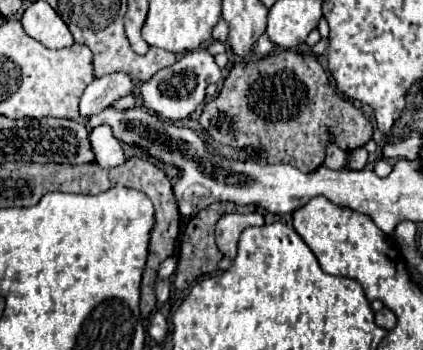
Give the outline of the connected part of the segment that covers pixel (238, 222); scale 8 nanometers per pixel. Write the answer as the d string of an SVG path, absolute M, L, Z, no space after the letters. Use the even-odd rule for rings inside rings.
M238 212L224 214L216 224L216 244L218 244L220 252L232 260L236 256L236 244L238 244L242 230L248 226L262 226L262 224L264 224L264 218L258 212L254 212L254 214L238 214Z

